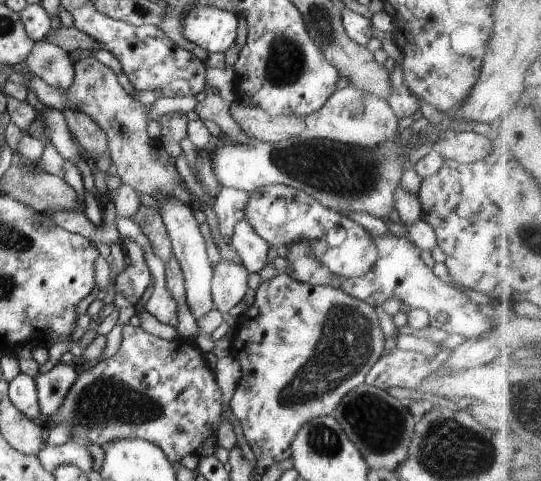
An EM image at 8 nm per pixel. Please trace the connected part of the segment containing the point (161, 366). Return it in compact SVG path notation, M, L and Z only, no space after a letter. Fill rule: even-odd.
M126 324L123 327L123 341L113 357L100 359L87 367L79 367L75 383L63 397L61 407L51 415L46 425L49 431L54 425L72 426L71 440L83 446L105 447L121 439L141 439L157 445L174 465L191 453L197 454L201 443L213 435L222 417L222 392L206 362L205 354L187 339L173 341L150 335L142 327Z

